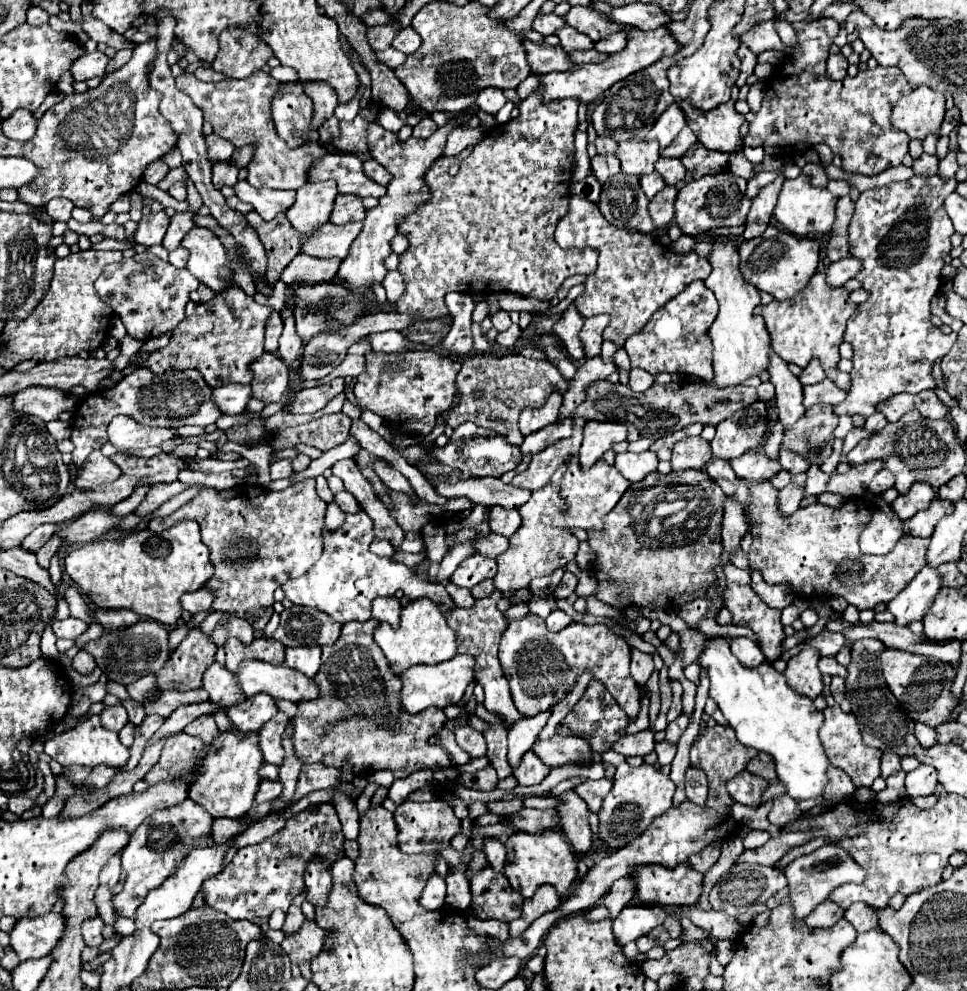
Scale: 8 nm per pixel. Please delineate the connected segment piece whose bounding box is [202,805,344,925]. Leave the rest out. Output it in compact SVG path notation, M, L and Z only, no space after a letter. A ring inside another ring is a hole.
M332 805L308 807L286 822L284 827L258 845L248 845L236 851L234 859L224 867L216 879L206 879L202 885L204 901L212 909L228 913L232 919L246 919L256 925L268 923L274 909L288 911L292 899L304 891L304 871L314 857L322 857L328 865L344 857L344 835L340 829L338 815ZM300 877L302 885L290 885ZM238 883L242 885L236 885Z

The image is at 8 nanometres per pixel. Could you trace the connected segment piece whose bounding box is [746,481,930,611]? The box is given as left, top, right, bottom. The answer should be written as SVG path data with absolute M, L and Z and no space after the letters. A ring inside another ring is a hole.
M762 481L750 487L750 535L752 535L752 549L748 553L750 559L750 571L760 571L764 581L770 585L790 585L796 595L804 595L806 599L826 599L826 597L844 597L850 605L858 607L858 611L874 609L876 603L892 601L926 564L926 553L930 545L930 538L910 537L902 535L896 544L896 549L890 555L864 555L858 547L858 537L869 522L872 511L869 507L853 499L846 500L846 503L838 509L826 507L822 503L800 507L792 515L778 513L778 489L772 487L770 481ZM846 509L840 513L840 519L836 511Z

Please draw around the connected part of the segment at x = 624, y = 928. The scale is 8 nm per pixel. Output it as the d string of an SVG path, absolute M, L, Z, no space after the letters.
M628 905L612 921L620 945L636 941L640 935L648 933L652 927L662 923L664 923L664 909L660 905Z

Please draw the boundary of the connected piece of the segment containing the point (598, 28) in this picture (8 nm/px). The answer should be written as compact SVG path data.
M572 7L568 11L568 15L564 17L568 25L572 25L576 31L588 35L594 43L604 39L606 35L610 33L616 33L616 31L630 31L632 27L624 27L624 25L618 25L614 21L610 21L610 17L606 17L604 13L598 13L596 9L592 7Z

